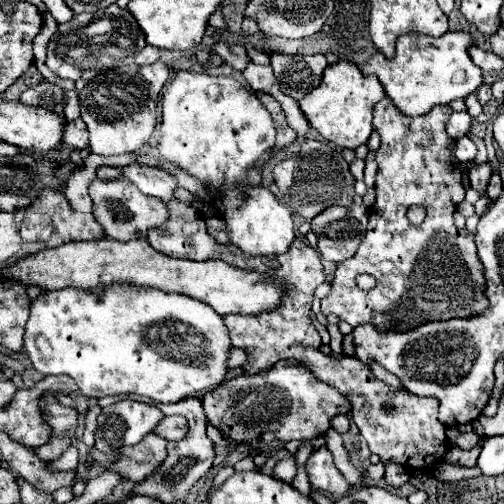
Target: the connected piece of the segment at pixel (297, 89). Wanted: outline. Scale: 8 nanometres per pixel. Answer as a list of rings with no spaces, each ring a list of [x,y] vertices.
[[[274,54],[272,68],[274,76],[284,94],[294,100],[302,100],[308,92],[312,92],[320,80],[322,72],[328,66],[324,54]]]

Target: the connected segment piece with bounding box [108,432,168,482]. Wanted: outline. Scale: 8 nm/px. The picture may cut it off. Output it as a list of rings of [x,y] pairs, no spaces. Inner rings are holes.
[[[154,434],[144,436],[142,442],[134,446],[126,446],[120,450],[120,456],[108,466],[108,470],[116,472],[122,480],[142,482],[150,472],[160,467],[160,462],[167,456],[167,441]]]

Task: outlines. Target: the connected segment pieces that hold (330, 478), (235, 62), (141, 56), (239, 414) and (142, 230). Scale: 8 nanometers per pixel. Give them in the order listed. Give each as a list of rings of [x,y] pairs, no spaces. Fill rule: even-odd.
[[[320,448],[312,452],[312,456],[306,462],[306,472],[308,472],[310,484],[314,484],[314,488],[322,492],[342,496],[350,488],[350,484],[344,480],[344,476],[334,466],[332,454],[328,448]]]
[[[217,42],[211,48],[211,52],[219,55],[224,62],[239,71],[243,71],[251,62],[251,59],[246,56],[246,50],[236,44]]]
[[[147,45],[142,52],[136,54],[135,63],[142,66],[155,62],[160,57],[159,50],[154,47]]]
[[[280,360],[280,364],[254,376],[238,374],[226,378],[220,386],[202,396],[202,406],[204,412],[208,412],[208,422],[226,438],[242,446],[258,440],[264,432],[282,436],[282,426],[286,428],[286,422],[288,442],[310,440],[322,436],[330,428],[334,416],[350,410],[348,400],[344,400],[336,388],[316,380],[316,376],[296,360]]]
[[[118,178],[118,180],[92,180],[90,184],[90,198],[94,202],[94,216],[102,224],[106,236],[114,240],[134,240],[134,238],[144,238],[148,228],[164,224],[168,218],[168,212],[164,208],[162,200],[144,196],[130,180]]]

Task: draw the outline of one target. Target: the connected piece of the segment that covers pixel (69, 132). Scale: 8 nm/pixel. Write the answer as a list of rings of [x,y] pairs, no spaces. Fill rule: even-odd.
[[[76,118],[72,122],[66,124],[64,128],[64,142],[72,148],[78,148],[78,150],[84,150],[90,146],[90,140],[88,140],[88,130],[86,130],[86,124],[82,118]]]

